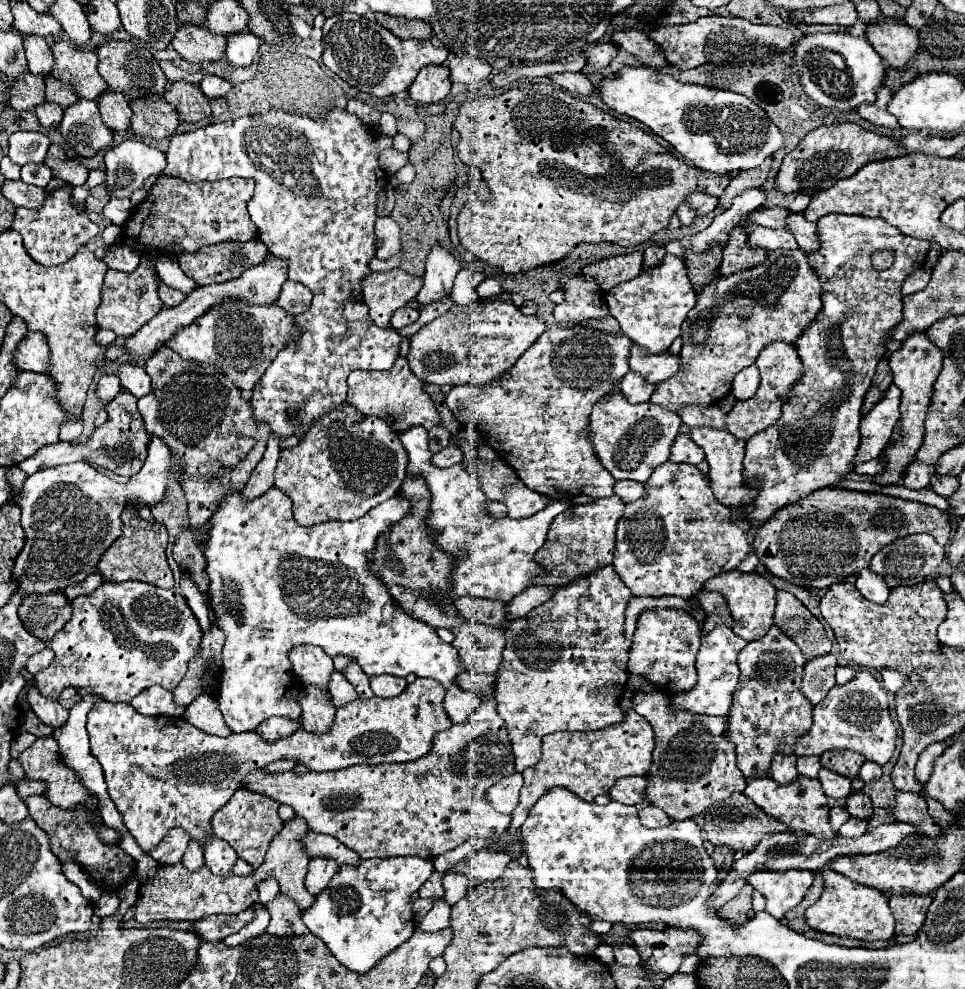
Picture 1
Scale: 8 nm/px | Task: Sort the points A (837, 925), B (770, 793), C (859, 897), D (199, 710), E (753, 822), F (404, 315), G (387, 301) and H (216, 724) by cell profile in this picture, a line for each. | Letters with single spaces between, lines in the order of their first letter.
A C
B
D H
E
F
G

